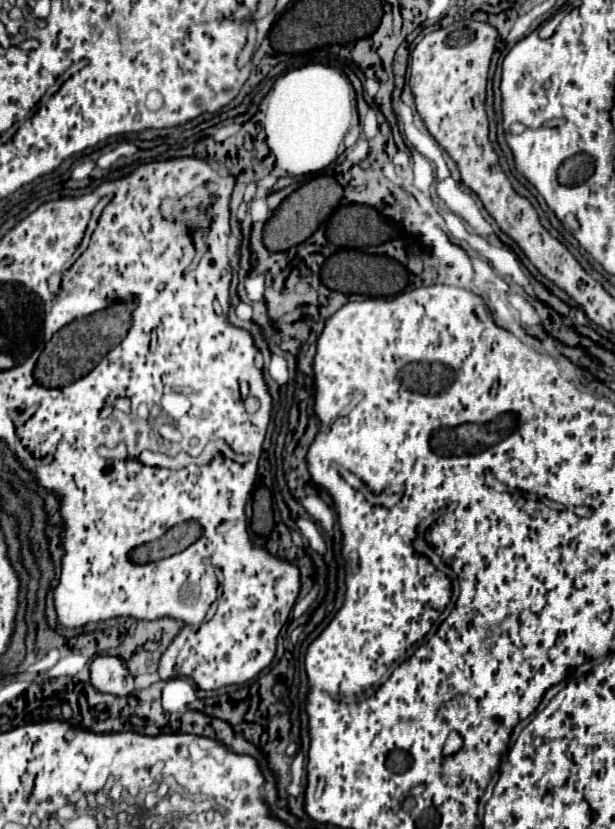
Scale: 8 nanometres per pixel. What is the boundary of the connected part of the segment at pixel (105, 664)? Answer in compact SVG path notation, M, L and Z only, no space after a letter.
M95 658L91 664L91 682L99 692L113 696L131 696L135 691L134 677L123 668L119 658Z

